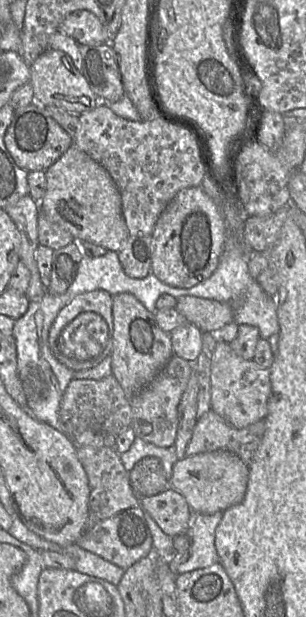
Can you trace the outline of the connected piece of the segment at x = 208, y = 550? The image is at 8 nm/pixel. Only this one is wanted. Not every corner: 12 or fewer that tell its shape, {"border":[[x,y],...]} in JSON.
{"border":[[222,512],[194,513],[190,557],[176,574],[219,562],[214,546]]}

